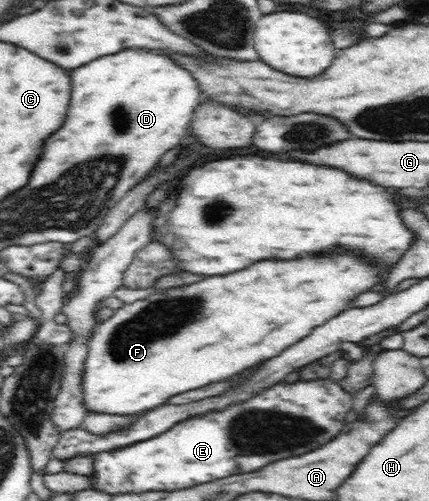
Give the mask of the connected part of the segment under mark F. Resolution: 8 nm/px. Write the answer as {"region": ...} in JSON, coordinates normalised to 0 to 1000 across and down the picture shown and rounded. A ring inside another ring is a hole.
{"region":[[[802,511],[802,519],[601,519],[597,527],[587,527],[587,535],[569,535],[569,543],[541,543],[541,551],[480,551],[480,555],[445,567],[401,571],[347,585],[338,595],[310,601],[305,607],[289,605],[256,635],[235,639],[207,675],[205,707],[189,743],[193,810],[212,826],[280,830],[326,826],[326,822],[345,822],[387,806],[387,798],[396,798],[410,788],[424,788],[427,782],[452,780],[483,766],[548,752],[611,719],[648,711],[657,699],[667,699],[671,691],[681,691],[695,679],[704,679],[709,671],[718,671],[727,663],[727,655],[755,647],[760,639],[788,631],[793,623],[811,619],[821,611],[821,599],[830,599],[830,591],[867,581],[867,575],[881,567],[893,567],[895,551],[900,551],[900,543],[876,543],[876,535],[858,535],[858,527],[830,527],[830,519],[811,519],[811,511]]]}

